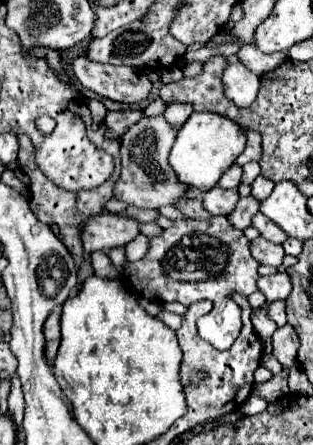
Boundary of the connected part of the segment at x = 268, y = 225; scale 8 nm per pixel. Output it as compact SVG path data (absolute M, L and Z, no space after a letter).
M255 214L255 218L253 218L253 226L261 232L261 236L263 238L267 238L269 242L273 242L273 244L283 244L285 240L287 240L287 234L279 228L279 226L275 226L275 222L271 222L265 214Z

